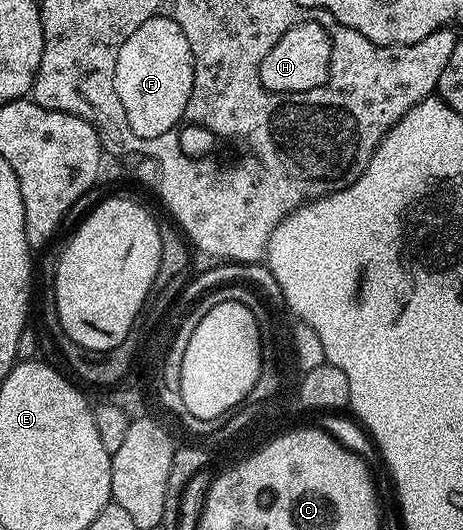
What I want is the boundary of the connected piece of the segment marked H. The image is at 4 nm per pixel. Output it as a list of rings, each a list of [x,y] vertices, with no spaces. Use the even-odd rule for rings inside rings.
[[[301,18],[301,20],[293,22],[291,26],[287,26],[281,32],[281,38],[277,40],[277,44],[267,52],[267,56],[261,56],[261,60],[257,64],[257,68],[261,68],[263,82],[275,90],[305,90],[305,88],[313,88],[313,86],[323,84],[327,80],[327,68],[329,68],[331,32],[337,28],[338,22],[336,18],[332,22],[325,22],[321,18]]]

